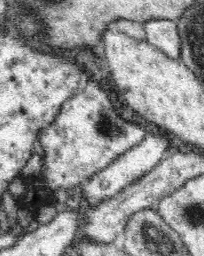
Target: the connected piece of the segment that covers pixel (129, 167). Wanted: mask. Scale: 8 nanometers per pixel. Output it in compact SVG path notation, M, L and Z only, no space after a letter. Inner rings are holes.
M148 133L138 146L128 149L126 153L112 161L106 169L98 171L83 184L81 193L88 197L88 199L84 199L86 205L94 205L94 203L108 201L116 197L124 187L128 187L130 183L134 183L136 179L140 179L142 175L146 175L148 171L152 171L162 157L167 157L168 147L170 146L170 141L166 137Z

